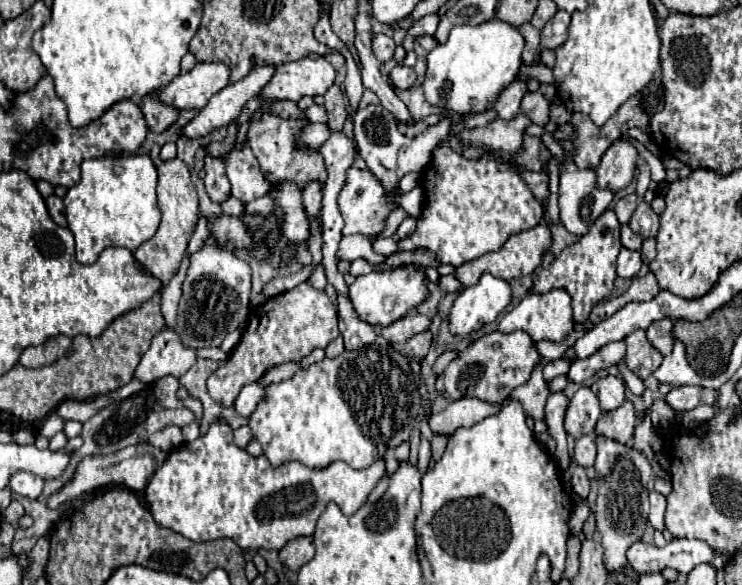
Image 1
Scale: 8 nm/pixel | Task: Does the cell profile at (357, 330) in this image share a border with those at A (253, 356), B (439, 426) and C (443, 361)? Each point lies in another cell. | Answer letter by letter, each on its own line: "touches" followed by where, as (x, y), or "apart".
A: touches (337, 321)
B: apart
C: apart

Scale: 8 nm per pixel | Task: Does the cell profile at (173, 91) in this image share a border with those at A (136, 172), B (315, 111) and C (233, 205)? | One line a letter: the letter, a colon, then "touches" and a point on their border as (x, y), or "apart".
A: apart
B: apart
C: apart

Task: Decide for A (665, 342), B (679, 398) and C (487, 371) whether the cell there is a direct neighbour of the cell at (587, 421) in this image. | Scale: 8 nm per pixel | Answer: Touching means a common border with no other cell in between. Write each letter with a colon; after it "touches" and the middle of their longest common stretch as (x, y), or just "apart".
A: apart
B: apart
C: apart

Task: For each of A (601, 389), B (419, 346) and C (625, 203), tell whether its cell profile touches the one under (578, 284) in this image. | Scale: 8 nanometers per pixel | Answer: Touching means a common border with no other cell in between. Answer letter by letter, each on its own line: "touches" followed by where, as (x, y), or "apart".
A: apart
B: apart
C: touches (617, 217)

